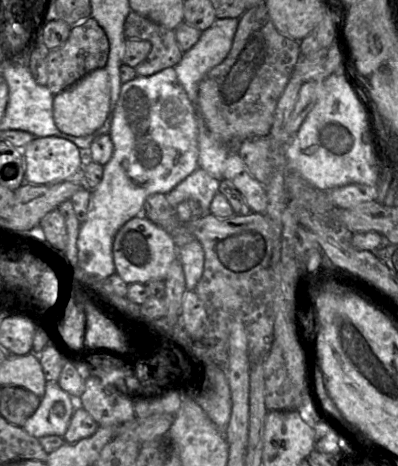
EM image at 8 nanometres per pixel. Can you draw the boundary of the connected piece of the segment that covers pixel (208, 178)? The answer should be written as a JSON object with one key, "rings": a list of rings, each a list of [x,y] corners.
{"rings":[[[199,167],[167,193],[166,198],[173,207],[185,200],[194,199],[199,202],[203,213],[209,213],[212,199],[219,192],[219,184],[220,179]]]}

